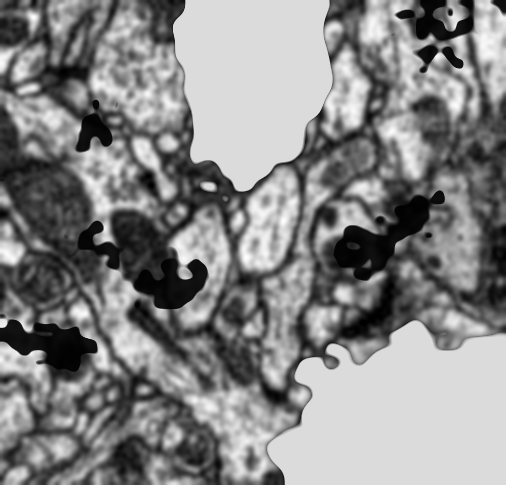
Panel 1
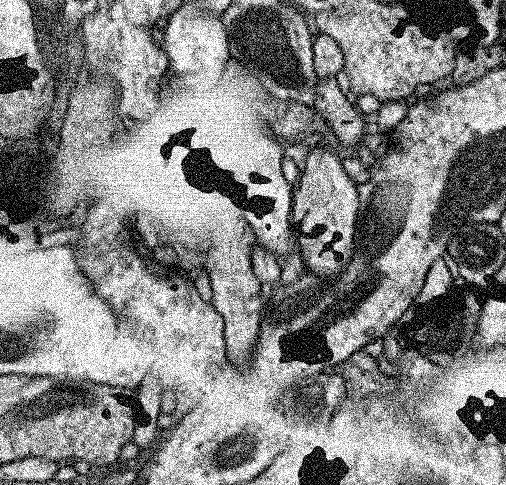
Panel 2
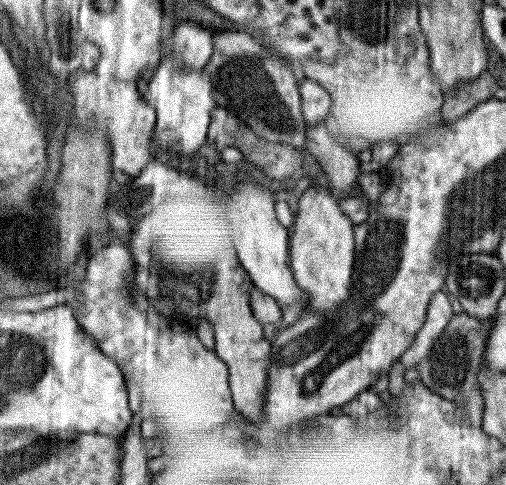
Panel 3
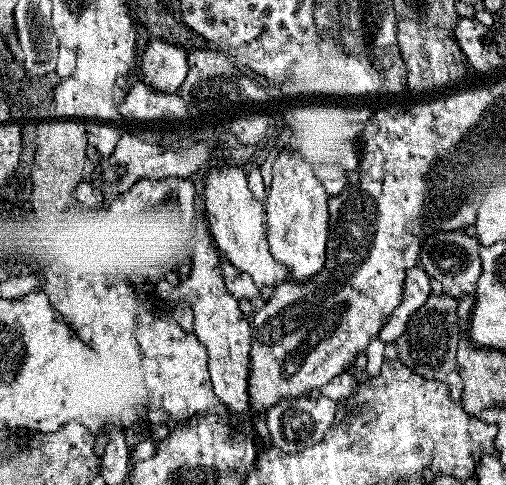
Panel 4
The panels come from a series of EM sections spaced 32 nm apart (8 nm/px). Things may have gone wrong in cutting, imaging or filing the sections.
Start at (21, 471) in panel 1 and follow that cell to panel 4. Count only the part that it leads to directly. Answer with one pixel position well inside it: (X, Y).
(490, 474)

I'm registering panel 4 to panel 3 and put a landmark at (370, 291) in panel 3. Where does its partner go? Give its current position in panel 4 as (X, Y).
(346, 265)

